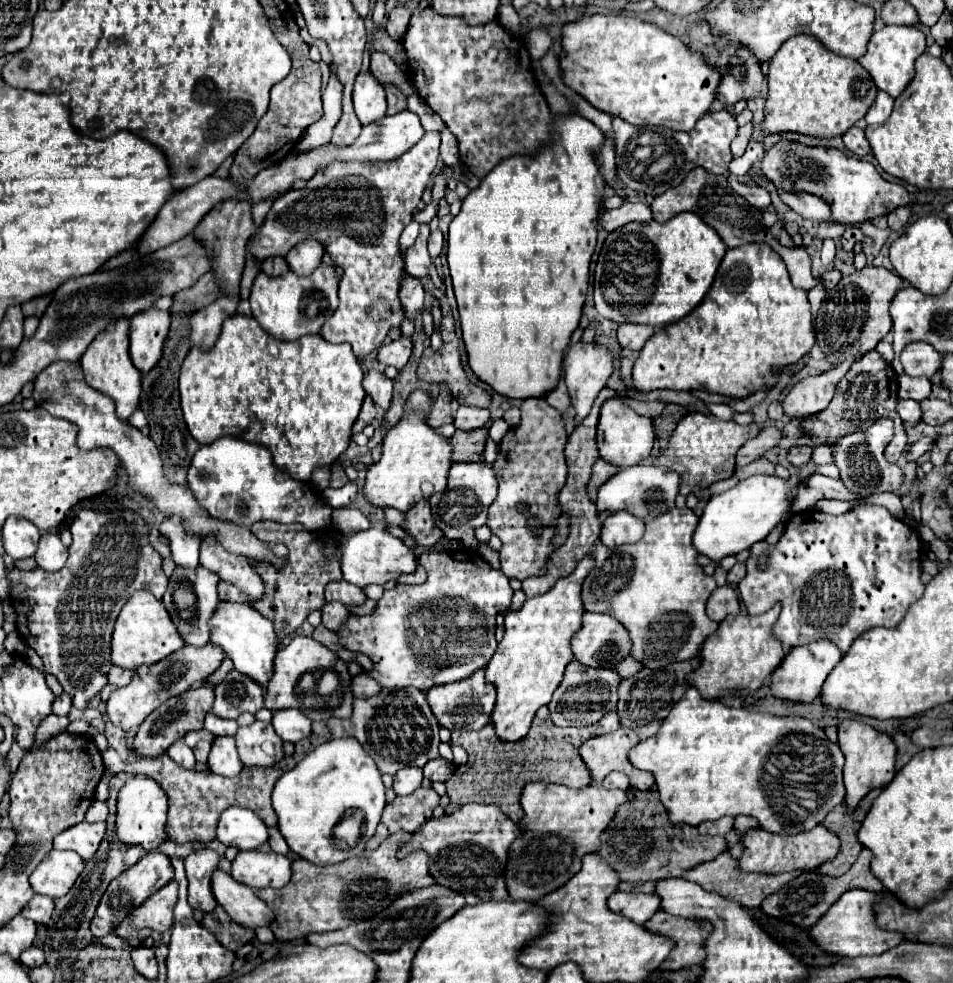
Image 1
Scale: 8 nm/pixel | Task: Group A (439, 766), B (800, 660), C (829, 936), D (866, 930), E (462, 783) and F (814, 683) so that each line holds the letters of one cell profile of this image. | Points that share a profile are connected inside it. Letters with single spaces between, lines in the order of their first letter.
A
B F
C D
E

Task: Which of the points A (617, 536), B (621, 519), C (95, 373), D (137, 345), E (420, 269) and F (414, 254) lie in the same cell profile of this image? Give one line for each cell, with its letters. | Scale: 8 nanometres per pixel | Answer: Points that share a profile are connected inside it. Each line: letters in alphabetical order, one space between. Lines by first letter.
A B
C
D
E F

